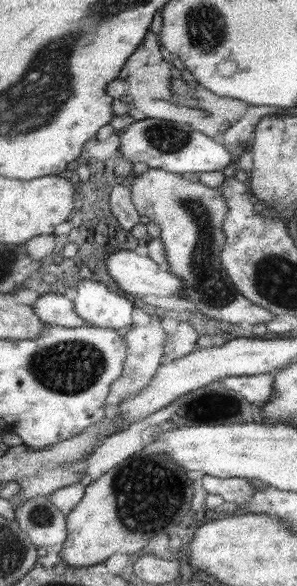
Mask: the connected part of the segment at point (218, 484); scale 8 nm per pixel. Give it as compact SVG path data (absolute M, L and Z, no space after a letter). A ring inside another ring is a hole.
M202 476L201 495L218 494L224 501L232 505L239 506L247 501L253 491L250 480L243 478L216 478L214 476ZM234 503L234 504L233 504Z

